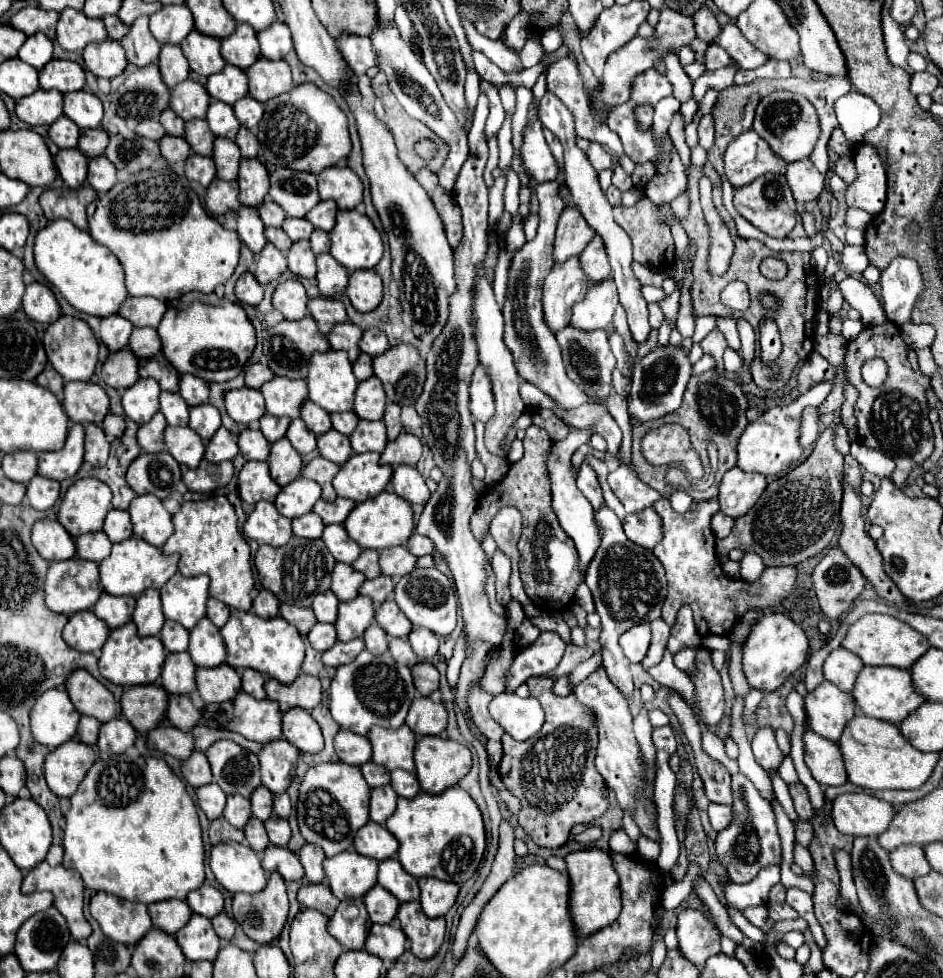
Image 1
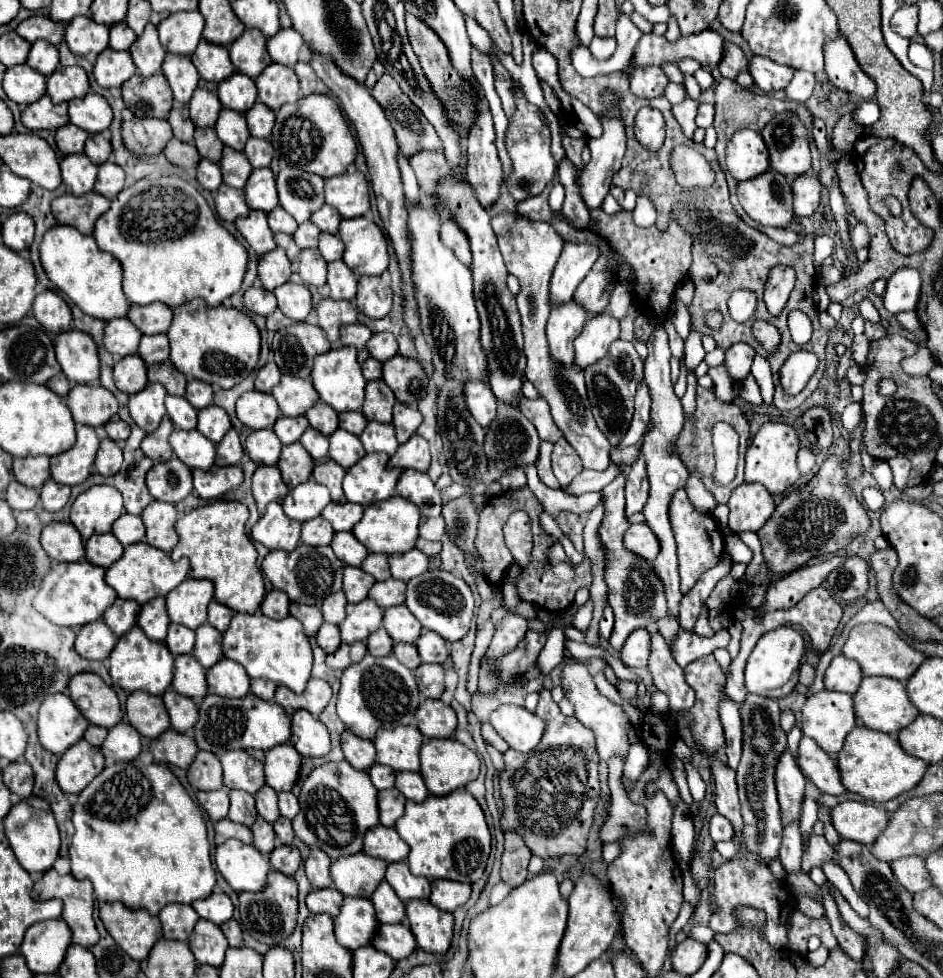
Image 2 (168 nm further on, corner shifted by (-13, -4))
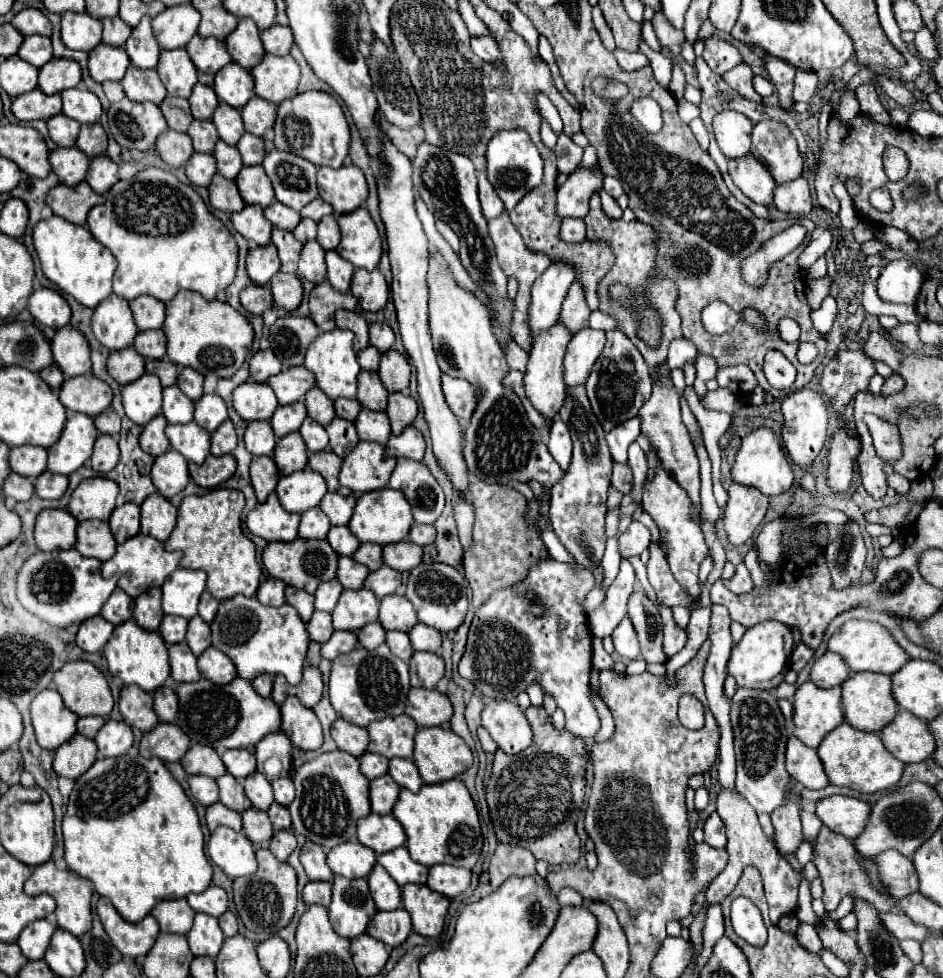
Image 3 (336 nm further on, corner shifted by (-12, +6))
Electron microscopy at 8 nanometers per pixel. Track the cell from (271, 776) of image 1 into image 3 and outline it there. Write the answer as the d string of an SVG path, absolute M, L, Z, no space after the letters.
M282 731L266 735L256 745L256 761L258 761L258 771L260 773L264 773L264 761L268 757L278 757L282 761L280 777L288 777L290 775L290 767L292 767L292 743L290 743L290 739Z

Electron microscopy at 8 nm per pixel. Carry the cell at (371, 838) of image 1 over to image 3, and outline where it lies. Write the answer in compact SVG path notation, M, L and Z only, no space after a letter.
M370 813L358 821L358 841L376 851L376 855L382 855L402 847L406 843L406 835L392 815Z

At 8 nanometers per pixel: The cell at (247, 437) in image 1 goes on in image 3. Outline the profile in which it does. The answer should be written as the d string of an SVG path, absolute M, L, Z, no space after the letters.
M270 421L248 423L246 433L244 433L244 443L252 455L256 455L256 457L268 455L270 457L274 453L274 447L276 447L276 435L274 435Z

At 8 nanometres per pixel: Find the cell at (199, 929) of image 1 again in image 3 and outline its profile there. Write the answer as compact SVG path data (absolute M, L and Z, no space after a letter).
M196 913L194 917L194 925L186 935L190 951L196 957L208 955L208 957L216 957L220 953L220 947L224 943L224 933L218 927L218 919L206 915L206 913Z

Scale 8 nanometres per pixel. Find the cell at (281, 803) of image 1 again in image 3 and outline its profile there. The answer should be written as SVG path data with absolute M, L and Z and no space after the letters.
M286 777L286 779L274 779L272 787L274 787L276 803L288 807L294 801L294 783L292 783L290 777Z

